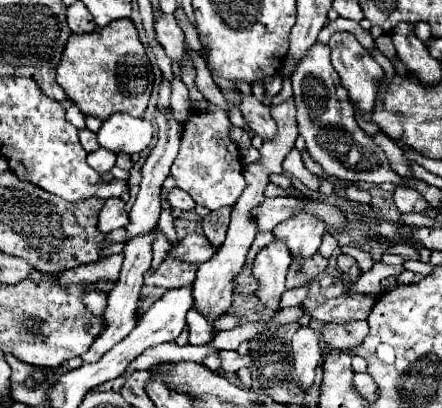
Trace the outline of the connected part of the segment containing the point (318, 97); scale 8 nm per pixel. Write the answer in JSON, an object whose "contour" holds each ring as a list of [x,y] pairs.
{"contour":[[[316,41],[306,51],[306,55],[298,61],[294,69],[292,85],[298,107],[298,131],[304,137],[310,155],[322,165],[326,175],[346,181],[370,181],[378,185],[394,183],[398,187],[406,187],[406,179],[390,169],[382,149],[378,149],[370,141],[370,137],[358,127],[346,89],[340,85],[338,73],[330,65],[330,47],[326,43]]]}

